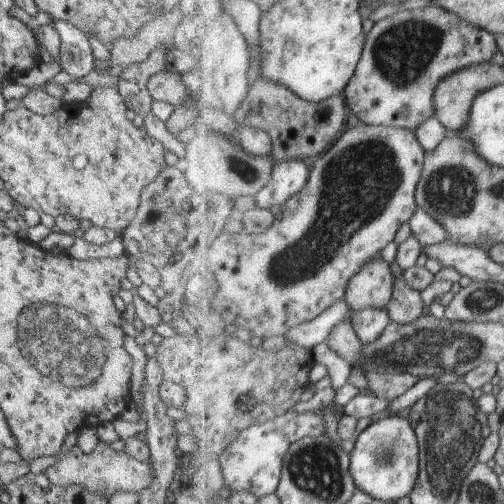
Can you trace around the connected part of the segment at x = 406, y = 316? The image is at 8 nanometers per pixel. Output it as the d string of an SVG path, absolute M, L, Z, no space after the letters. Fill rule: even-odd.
M402 275L394 282L394 293L387 309L390 319L400 325L409 325L426 313L421 294Z

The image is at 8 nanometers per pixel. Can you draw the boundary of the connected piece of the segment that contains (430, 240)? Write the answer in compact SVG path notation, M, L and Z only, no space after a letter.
M417 208L408 220L410 233L419 239L424 247L430 247L449 240L446 228L424 208Z

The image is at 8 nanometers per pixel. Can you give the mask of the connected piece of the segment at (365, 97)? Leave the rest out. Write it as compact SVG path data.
M439 5L399 10L390 17L375 22L367 34L362 60L343 92L346 105L361 123L408 128L416 132L426 120L436 116L434 96L442 81L463 69L491 63L499 51L495 34L468 23L461 15Z

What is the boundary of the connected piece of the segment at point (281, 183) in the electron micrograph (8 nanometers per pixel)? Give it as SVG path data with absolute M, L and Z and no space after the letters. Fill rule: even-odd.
M301 160L278 162L272 171L269 184L255 196L255 201L259 205L258 209L283 206L305 188L311 171L309 166Z

